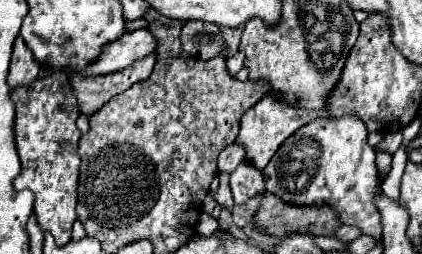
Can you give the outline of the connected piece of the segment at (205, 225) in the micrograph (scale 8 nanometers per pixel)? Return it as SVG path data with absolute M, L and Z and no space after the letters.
M200 213L200 221L198 221L196 231L200 235L212 235L216 229L218 229L218 221L212 215L208 215L208 213Z

